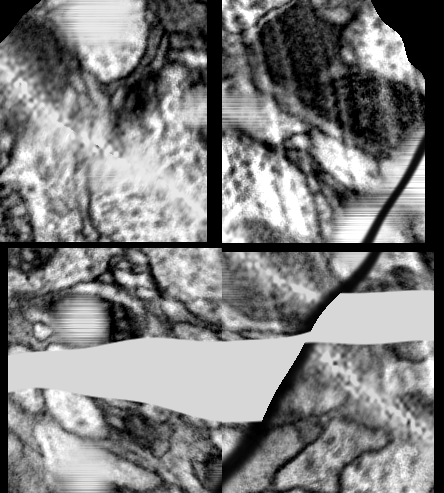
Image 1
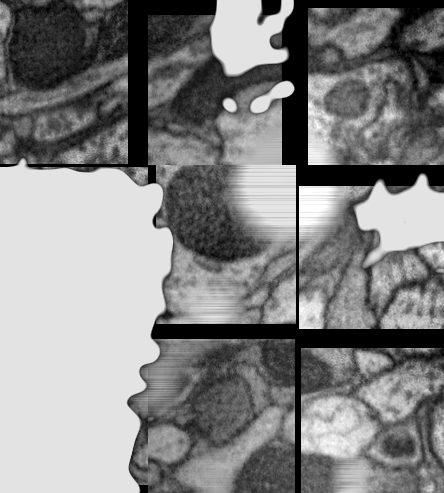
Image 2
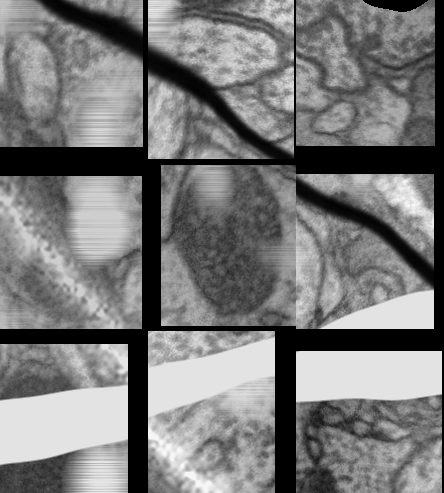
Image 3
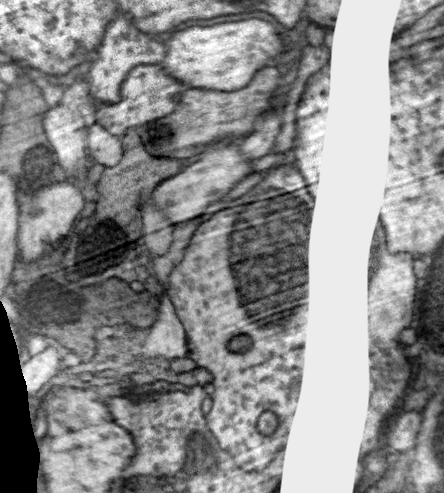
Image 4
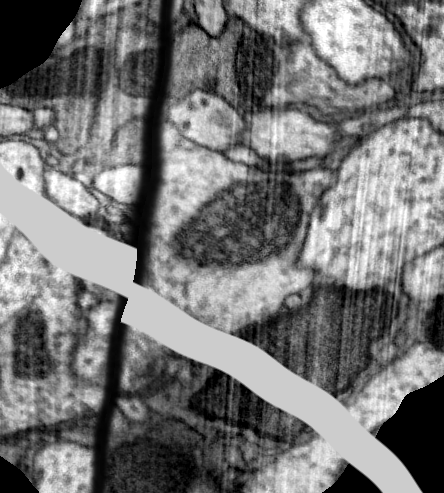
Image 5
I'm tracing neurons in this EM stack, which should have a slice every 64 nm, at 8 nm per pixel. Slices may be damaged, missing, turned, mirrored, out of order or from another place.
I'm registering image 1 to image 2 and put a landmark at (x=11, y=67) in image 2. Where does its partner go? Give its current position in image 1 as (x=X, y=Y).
(x=253, y=29)

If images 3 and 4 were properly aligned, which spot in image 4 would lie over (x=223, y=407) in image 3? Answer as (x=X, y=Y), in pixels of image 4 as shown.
(x=258, y=385)

